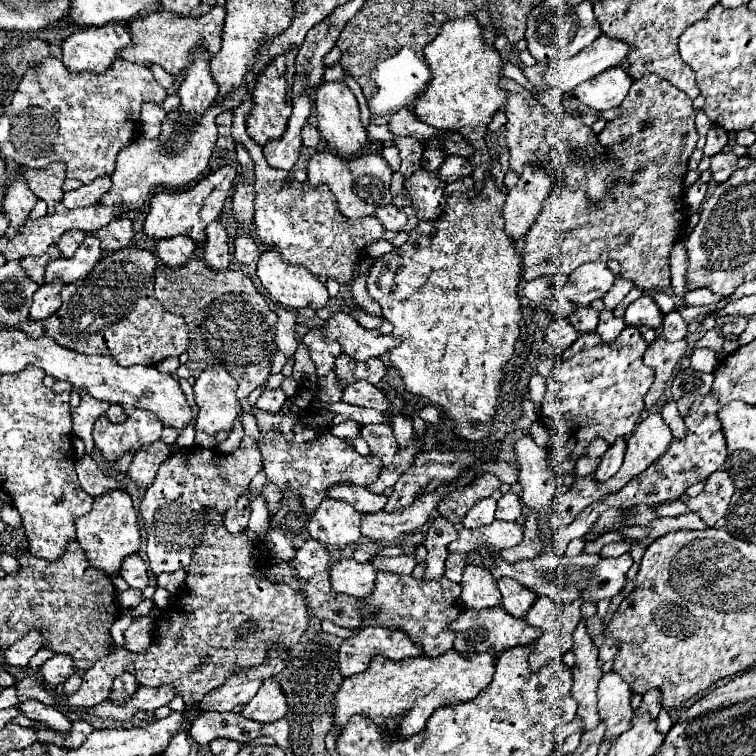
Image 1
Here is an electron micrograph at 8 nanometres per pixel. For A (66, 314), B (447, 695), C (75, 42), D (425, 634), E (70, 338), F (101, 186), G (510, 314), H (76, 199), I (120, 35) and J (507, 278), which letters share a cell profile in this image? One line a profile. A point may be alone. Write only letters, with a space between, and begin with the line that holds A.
A E
B
C I
D
F H
G J

